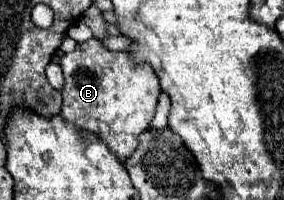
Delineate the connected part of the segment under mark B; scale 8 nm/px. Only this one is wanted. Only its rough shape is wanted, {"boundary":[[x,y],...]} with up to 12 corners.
{"boundary":[[98,39],[60,59],[62,117],[120,161],[156,113],[152,67]]}

